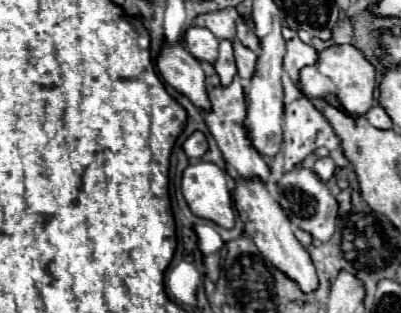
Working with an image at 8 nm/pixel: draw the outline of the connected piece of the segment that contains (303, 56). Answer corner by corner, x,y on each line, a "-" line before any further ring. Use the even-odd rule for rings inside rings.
283,27
283,37
285,37
285,43
287,43
287,53
285,53
285,59
283,59
283,67
293,83
297,85
299,83
299,71
305,67
305,65
313,65
315,59
317,59
317,51
303,43
297,33
289,27

